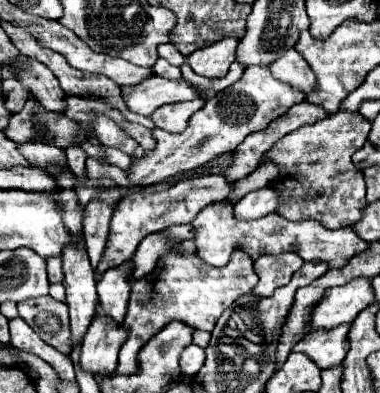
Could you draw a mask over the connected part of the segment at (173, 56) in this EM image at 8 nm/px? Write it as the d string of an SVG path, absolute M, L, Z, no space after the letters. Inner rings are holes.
M164 43L164 45L160 45L158 47L158 55L162 57L162 59L166 59L170 65L174 65L174 67L180 67L186 59L184 59L184 55L172 45L172 43Z

